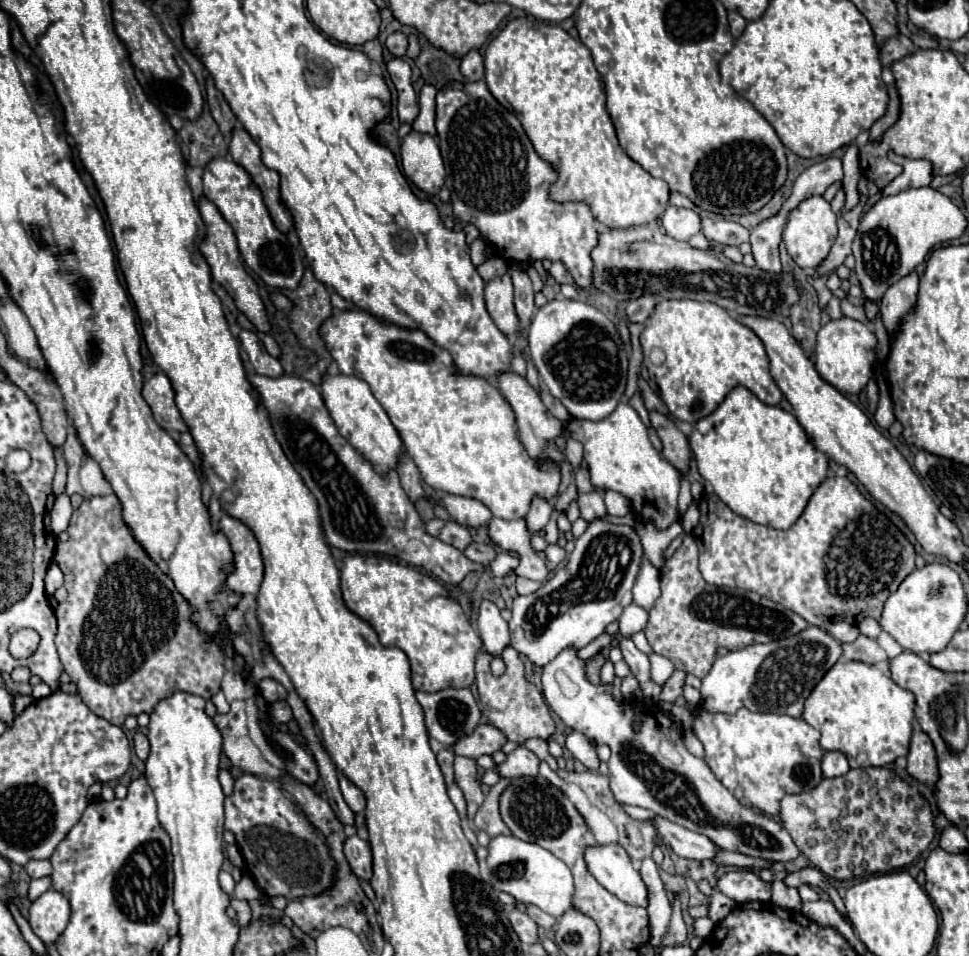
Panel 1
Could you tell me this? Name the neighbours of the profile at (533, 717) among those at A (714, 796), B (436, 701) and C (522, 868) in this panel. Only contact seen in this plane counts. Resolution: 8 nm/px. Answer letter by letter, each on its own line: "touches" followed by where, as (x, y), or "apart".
A: touches (544, 698)
B: touches (479, 706)
C: apart

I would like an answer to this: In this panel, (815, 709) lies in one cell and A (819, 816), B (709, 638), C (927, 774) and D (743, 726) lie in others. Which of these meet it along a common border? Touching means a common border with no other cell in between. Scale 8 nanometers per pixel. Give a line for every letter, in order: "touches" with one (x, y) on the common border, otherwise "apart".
A: touches (872, 765)
B: apart
C: touches (909, 744)
D: touches (816, 730)

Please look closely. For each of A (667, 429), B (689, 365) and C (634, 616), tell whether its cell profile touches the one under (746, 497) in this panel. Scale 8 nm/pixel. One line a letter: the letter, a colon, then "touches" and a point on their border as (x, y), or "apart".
A: touches (689, 447)
B: touches (729, 392)
C: apart

